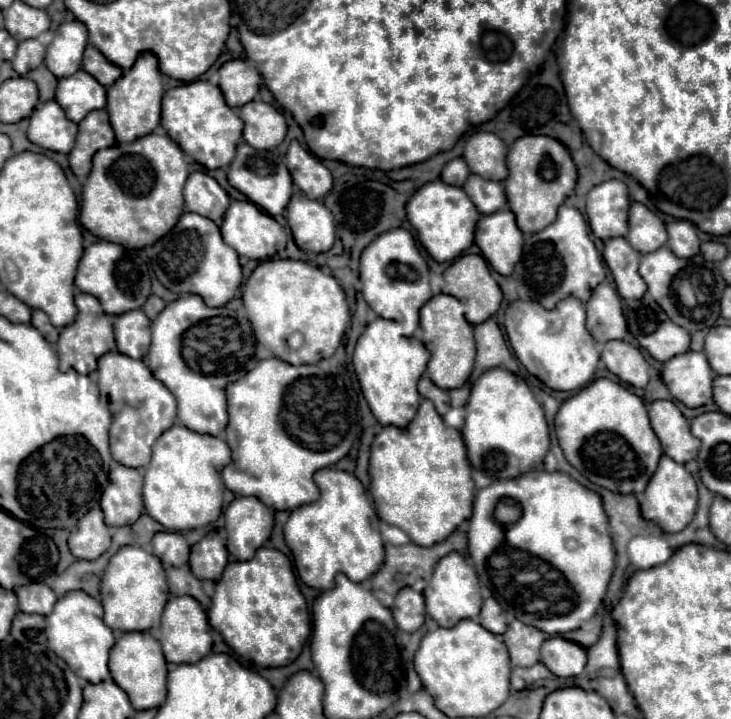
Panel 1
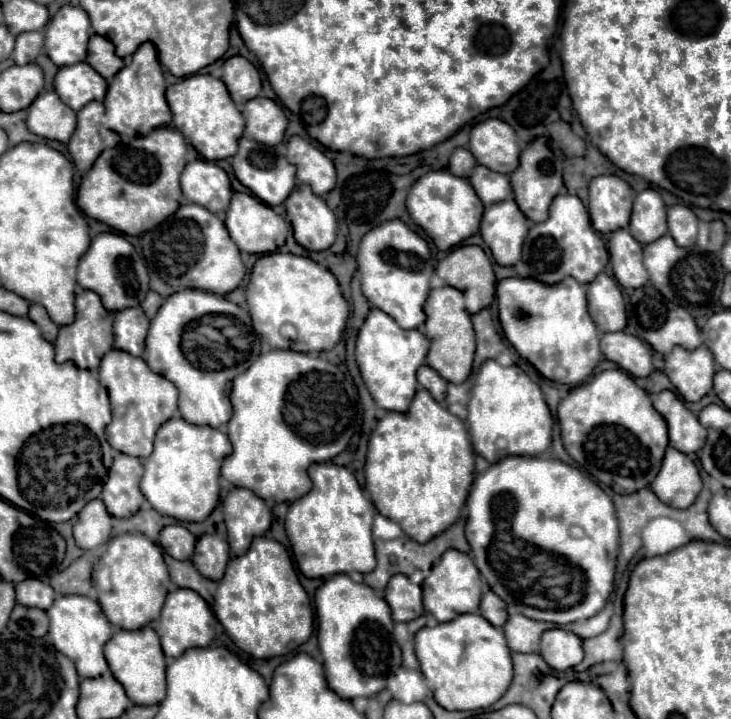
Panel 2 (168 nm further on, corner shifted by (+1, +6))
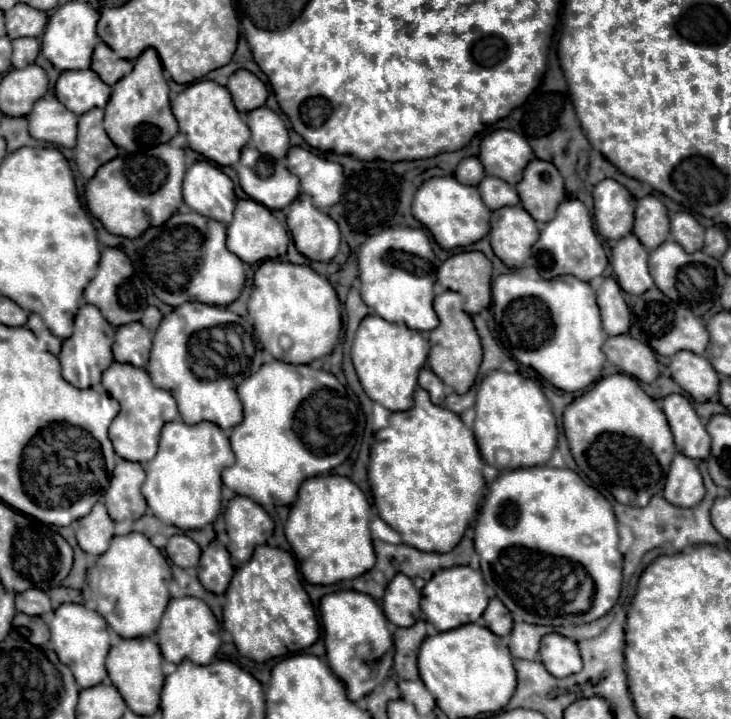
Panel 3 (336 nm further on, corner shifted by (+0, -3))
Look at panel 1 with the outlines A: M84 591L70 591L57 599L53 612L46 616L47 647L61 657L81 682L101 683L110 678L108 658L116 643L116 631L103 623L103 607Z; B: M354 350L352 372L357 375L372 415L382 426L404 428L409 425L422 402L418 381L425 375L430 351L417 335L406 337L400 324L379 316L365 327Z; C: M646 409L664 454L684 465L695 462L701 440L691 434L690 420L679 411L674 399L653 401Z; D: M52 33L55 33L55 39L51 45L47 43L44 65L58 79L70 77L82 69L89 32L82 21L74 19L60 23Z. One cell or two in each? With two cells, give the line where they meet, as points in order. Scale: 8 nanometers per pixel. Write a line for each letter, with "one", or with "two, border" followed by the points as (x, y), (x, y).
A: one
B: one
C: one
D: one

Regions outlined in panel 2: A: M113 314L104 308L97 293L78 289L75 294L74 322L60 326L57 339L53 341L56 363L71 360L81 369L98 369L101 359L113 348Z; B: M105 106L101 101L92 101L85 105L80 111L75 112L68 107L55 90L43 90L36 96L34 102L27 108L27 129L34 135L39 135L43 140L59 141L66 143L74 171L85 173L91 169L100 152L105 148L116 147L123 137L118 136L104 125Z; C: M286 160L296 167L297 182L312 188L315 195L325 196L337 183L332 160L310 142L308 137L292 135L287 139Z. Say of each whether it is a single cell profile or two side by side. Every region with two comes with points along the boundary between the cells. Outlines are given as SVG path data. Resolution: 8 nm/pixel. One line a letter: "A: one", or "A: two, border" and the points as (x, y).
A: one
B: two, border (77, 112), (75, 128), (67, 143)
C: one

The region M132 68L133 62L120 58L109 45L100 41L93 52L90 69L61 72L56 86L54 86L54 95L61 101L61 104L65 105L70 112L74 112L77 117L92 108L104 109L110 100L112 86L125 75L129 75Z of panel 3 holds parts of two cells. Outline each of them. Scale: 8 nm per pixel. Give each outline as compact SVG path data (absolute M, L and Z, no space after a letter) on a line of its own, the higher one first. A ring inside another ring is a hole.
M105 42L95 47L90 69L99 75L108 86L113 86L132 71L133 62L117 56L116 52Z
M92 69L65 70L54 86L54 95L78 117L92 108L106 107L112 87Z

